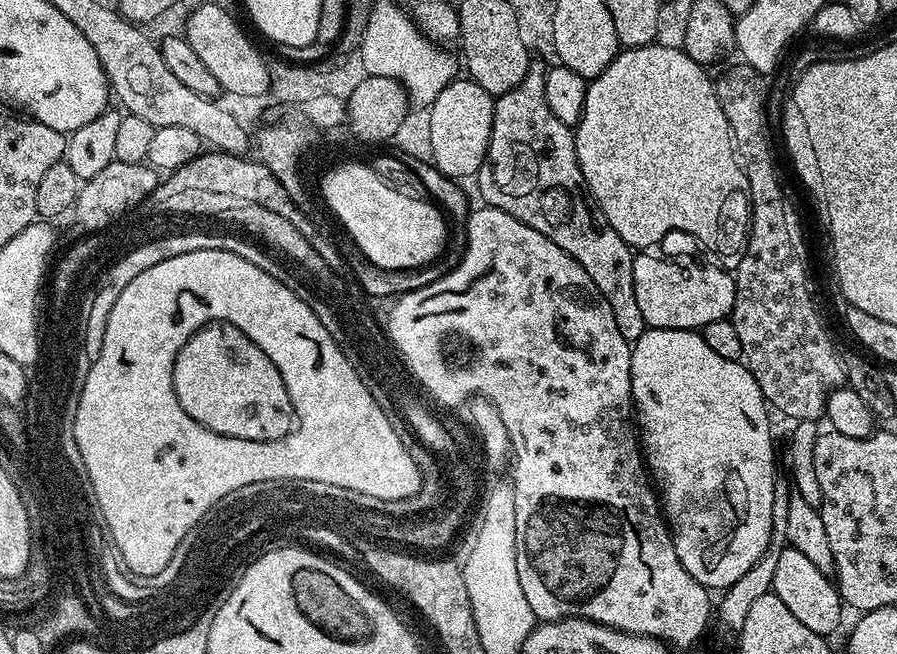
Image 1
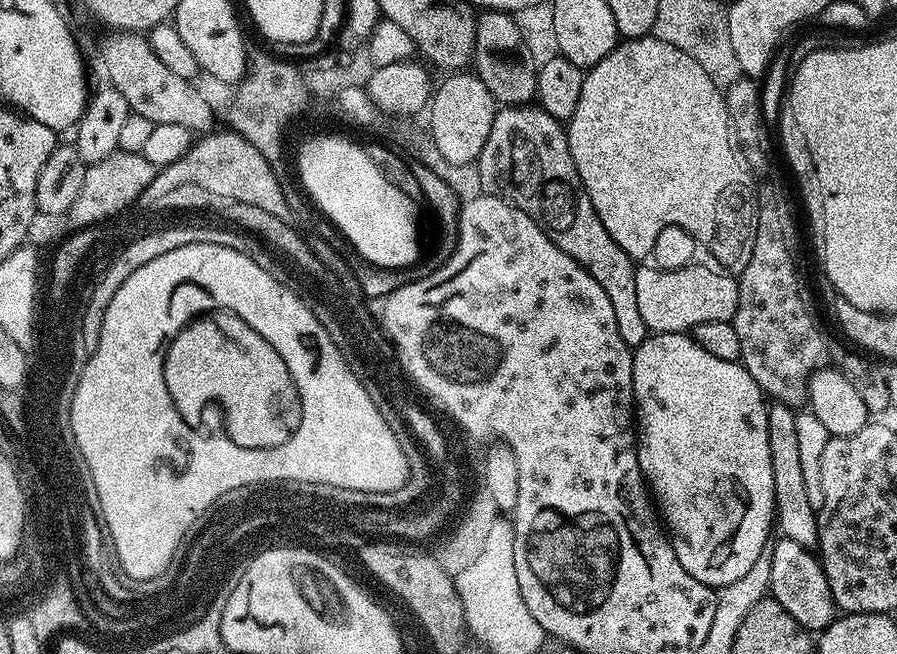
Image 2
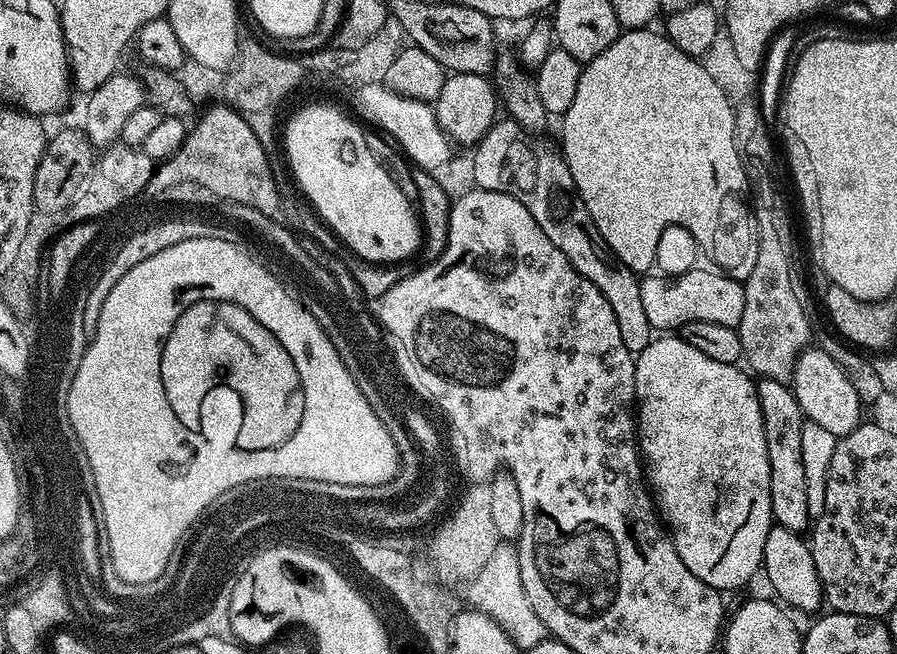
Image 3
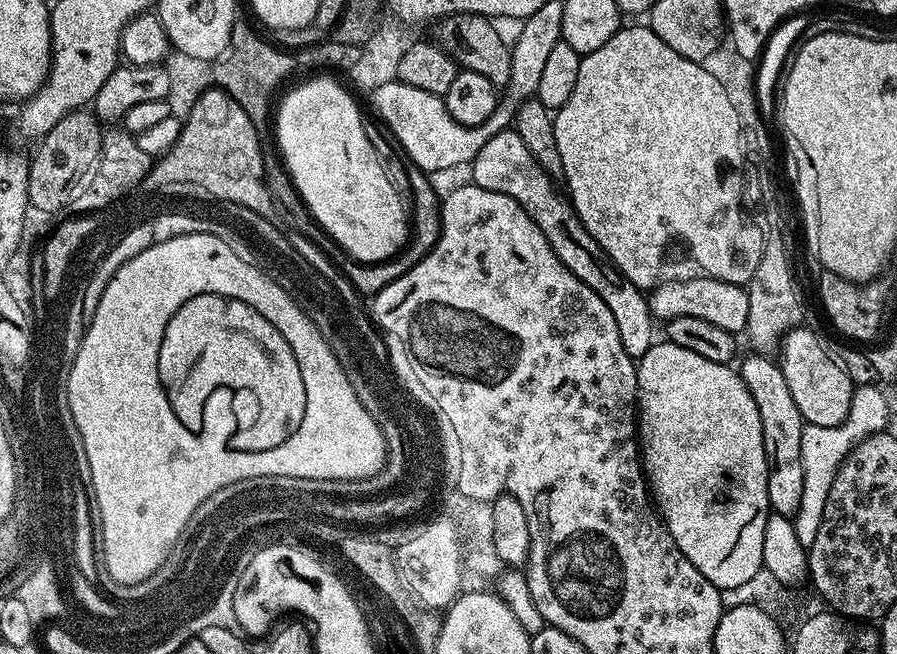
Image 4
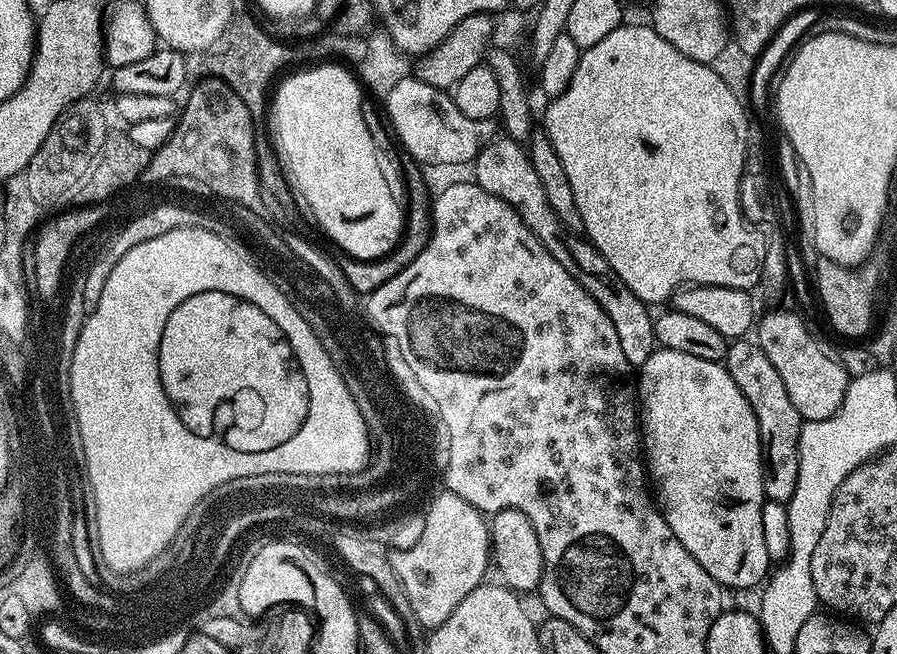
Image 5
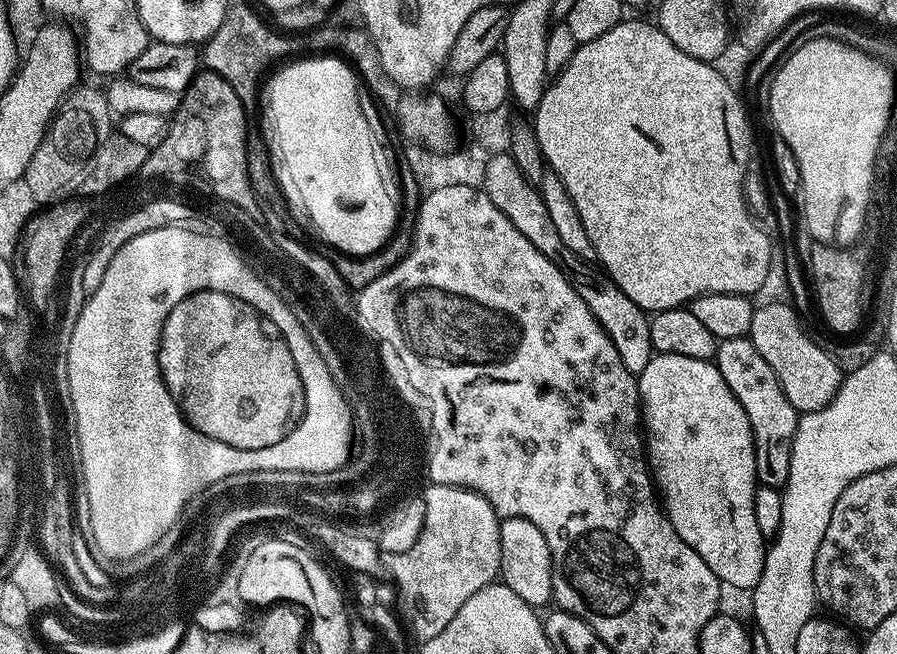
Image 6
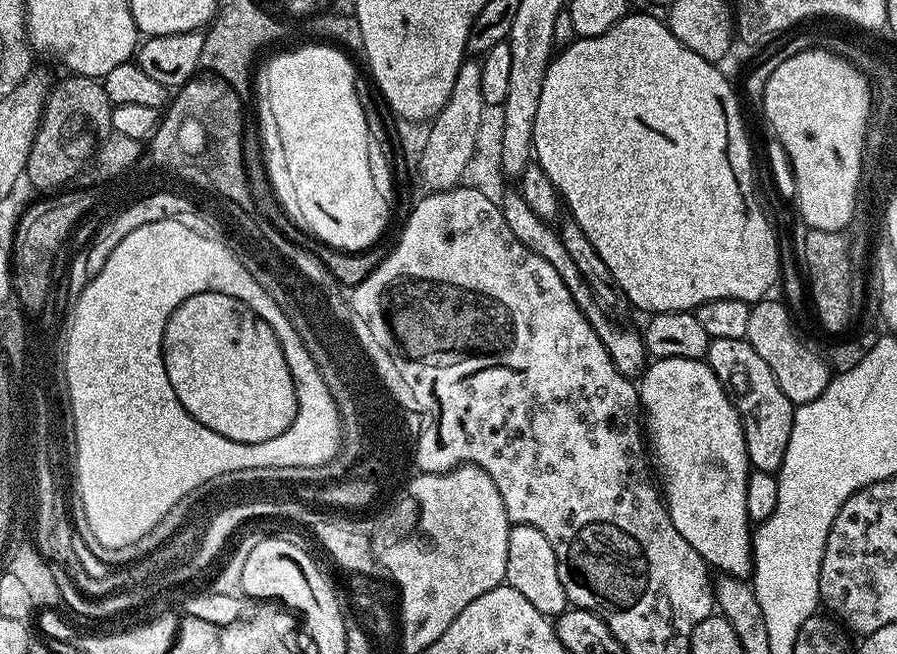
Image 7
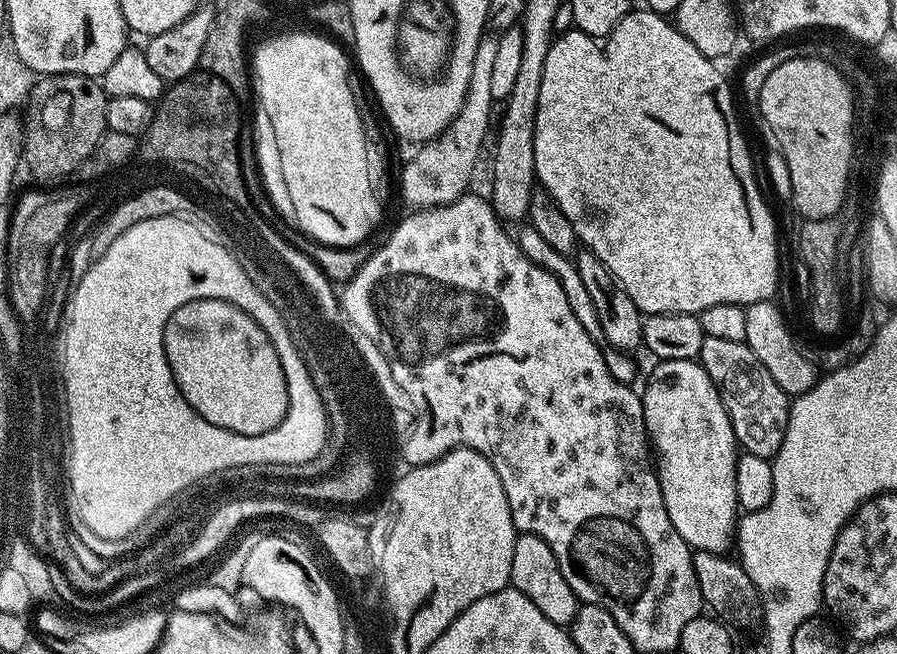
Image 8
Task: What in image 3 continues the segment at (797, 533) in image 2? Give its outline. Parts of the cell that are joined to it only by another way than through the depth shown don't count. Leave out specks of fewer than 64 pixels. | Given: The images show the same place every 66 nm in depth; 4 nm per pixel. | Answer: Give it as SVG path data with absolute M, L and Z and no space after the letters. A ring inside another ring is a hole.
M780 380L755 381L762 426L766 430L766 458L770 458L770 506L772 519L791 532L807 533L810 517L806 506L806 469L802 467L802 426L804 412L787 383Z

